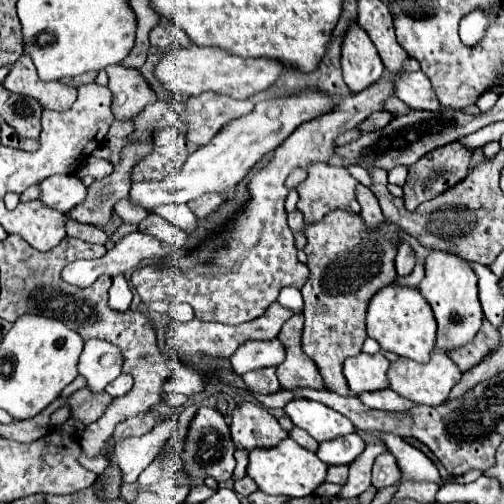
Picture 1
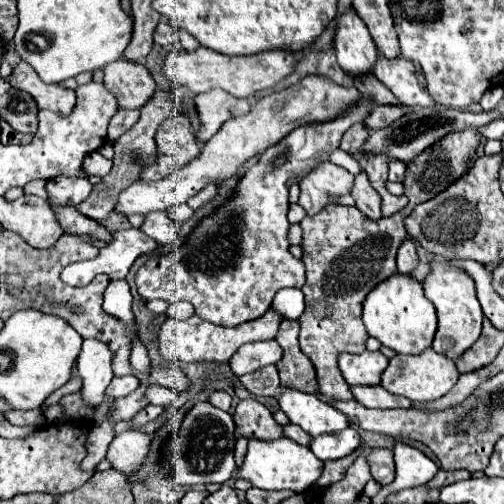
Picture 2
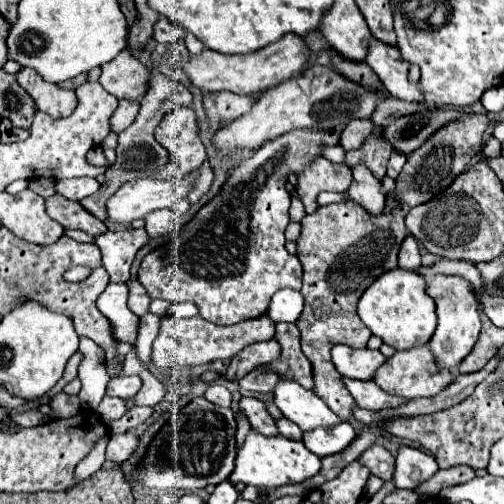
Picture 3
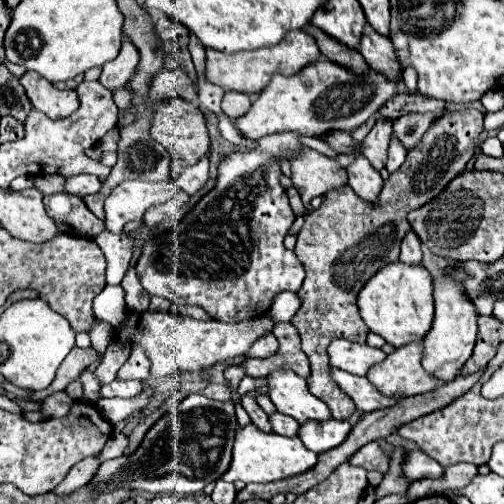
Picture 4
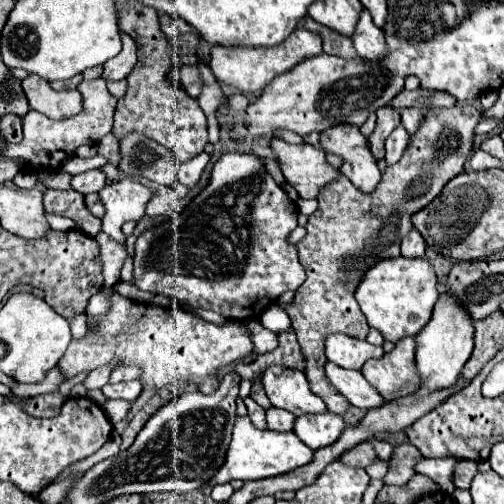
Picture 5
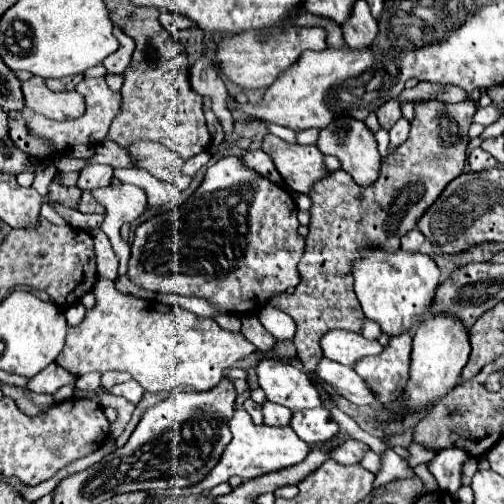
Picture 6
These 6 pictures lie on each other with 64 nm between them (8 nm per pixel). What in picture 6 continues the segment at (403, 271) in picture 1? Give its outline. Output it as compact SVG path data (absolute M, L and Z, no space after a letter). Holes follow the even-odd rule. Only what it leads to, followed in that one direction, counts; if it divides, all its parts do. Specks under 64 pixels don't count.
M414 228L414 230L410 230L406 236L402 236L402 248L406 250L406 252L418 252L420 250L420 246L424 244L424 234L418 230L418 228Z

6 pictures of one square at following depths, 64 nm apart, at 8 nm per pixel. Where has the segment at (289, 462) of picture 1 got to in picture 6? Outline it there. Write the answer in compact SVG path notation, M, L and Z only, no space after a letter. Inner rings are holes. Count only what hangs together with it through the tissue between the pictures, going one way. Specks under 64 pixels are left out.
M240 408L234 412L234 418L230 420L230 432L232 432L232 442L226 446L224 456L220 458L220 464L216 464L216 468L200 484L196 484L196 488L168 490L168 494L164 492L164 496L174 496L176 492L182 494L182 496L200 494L204 490L210 490L210 488L222 484L222 482L228 482L230 476L240 476L242 480L252 480L252 478L258 478L262 474L300 464L310 452L310 446L304 444L290 426L288 428L272 428L272 426L266 426L266 424L256 426L252 422L252 418L248 416L248 412L240 410Z

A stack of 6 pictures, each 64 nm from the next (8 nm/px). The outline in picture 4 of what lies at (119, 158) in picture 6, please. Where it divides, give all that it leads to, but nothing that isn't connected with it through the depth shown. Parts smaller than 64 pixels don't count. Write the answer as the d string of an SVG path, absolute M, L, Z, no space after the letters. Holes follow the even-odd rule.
M113 128L106 133L106 136L104 136L97 145L101 147L103 152L116 152L118 148L119 137L118 128Z

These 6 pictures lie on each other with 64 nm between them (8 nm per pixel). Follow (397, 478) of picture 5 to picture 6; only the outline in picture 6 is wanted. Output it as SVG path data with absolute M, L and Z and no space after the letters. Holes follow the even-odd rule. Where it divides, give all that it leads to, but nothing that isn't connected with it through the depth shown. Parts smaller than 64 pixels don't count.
M412 442L406 450L408 450L408 460L406 462L408 462L410 468L416 468L418 464L424 464L424 462L428 462L428 460L432 460L436 456L436 452L424 450L424 446L420 446L416 442Z

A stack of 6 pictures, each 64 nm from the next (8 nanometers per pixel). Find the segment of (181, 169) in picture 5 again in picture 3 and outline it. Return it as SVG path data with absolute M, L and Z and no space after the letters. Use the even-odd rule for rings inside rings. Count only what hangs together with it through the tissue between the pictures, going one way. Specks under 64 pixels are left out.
M204 162L200 166L200 172L198 172L198 182L196 182L196 188L188 194L188 198L192 198L192 204L196 204L212 186L212 180L214 180L214 174L212 174L212 168L208 162Z

